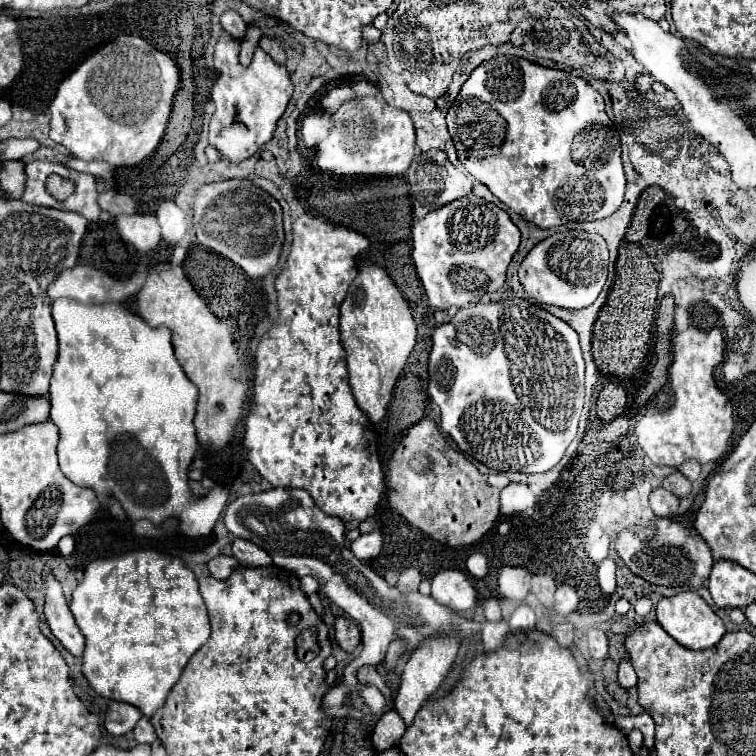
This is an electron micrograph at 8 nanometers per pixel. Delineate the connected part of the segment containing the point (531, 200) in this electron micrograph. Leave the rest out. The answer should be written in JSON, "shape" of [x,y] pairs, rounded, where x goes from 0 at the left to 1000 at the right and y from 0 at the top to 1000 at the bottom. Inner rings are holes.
{"shape":[[[660,71],[634,85],[618,103],[607,127],[602,130],[602,138],[591,148],[591,167],[604,196],[604,206],[610,217],[620,225],[620,230],[628,233],[636,243],[642,243],[649,257],[657,259],[671,275],[676,275],[692,291],[705,294],[713,302],[734,302],[753,294],[779,294],[800,288],[816,280],[824,267],[827,230],[821,217],[819,177],[808,164],[806,153],[800,151],[795,124],[771,103],[742,93],[718,90],[692,77]],[[644,148],[665,153],[671,175],[660,169],[660,175],[649,180],[647,169],[644,177]],[[655,190],[660,190],[660,201],[649,206],[644,196],[655,196]]]}

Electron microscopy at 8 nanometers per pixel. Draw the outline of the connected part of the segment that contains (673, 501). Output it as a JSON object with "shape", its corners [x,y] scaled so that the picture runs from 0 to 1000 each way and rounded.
{"shape":[[[866,646],[858,656],[858,664],[861,664],[861,675],[866,677],[866,683],[893,683],[896,680],[898,659],[882,651],[880,646]]]}

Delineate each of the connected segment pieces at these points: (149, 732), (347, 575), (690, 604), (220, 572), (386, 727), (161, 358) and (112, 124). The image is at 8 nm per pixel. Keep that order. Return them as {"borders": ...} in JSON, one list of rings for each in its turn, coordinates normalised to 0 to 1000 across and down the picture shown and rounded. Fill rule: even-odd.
{"borders":[[[[192,947],[181,955],[176,971],[179,971],[179,979],[181,979],[184,984],[202,984],[202,979],[208,976],[208,974],[205,974],[205,966],[202,966],[202,960],[200,960],[200,955],[197,955],[197,950],[192,950]]],[[[358,646],[343,653],[313,656],[300,669],[298,696],[306,706],[332,714],[335,720],[348,725],[366,749],[390,757],[396,765],[406,759],[419,765],[425,772],[422,783],[435,788],[448,804],[454,804],[454,810],[464,820],[475,825],[480,860],[470,870],[470,878],[464,881],[467,886],[478,881],[504,881],[509,876],[512,854],[520,847],[533,847],[538,857],[536,865],[541,868],[560,847],[575,839],[604,836],[607,844],[615,847],[636,833],[634,823],[615,817],[586,799],[578,799],[570,788],[562,788],[557,783],[530,786],[488,749],[480,749],[480,743],[464,735],[464,728],[459,728],[456,722],[454,690],[425,677],[403,648]],[[552,825],[554,841],[538,841],[541,833]]],[[[901,783],[888,791],[874,791],[869,799],[869,823],[885,841],[890,841],[901,854],[911,860],[943,857],[962,836],[956,820],[938,804],[938,799],[922,783]]],[[[287,735],[287,738],[282,738],[274,749],[276,749],[276,757],[279,757],[282,765],[298,767],[298,765],[303,765],[306,757],[316,749],[316,743],[313,743],[308,735]]],[[[517,939],[499,952],[493,966],[493,984],[499,992],[515,992],[530,979],[533,968],[536,968],[533,950],[522,939]]],[[[75,394],[67,402],[67,415],[73,423],[75,442],[78,442],[78,474],[75,474],[75,481],[70,489],[65,521],[67,521],[67,558],[78,566],[78,616],[81,616],[81,622],[91,630],[91,635],[97,640],[126,648],[136,672],[144,669],[144,656],[152,656],[160,664],[160,669],[168,677],[173,690],[192,685],[192,688],[200,688],[205,696],[213,696],[221,685],[234,685],[237,688],[237,698],[234,698],[237,706],[250,709],[250,712],[276,709],[282,704],[284,690],[290,688],[290,680],[298,672],[303,648],[282,646],[271,656],[258,656],[250,646],[250,630],[247,627],[250,627],[250,619],[253,619],[263,593],[266,593],[261,585],[261,577],[258,577],[258,563],[255,563],[261,513],[258,513],[258,508],[253,508],[253,503],[247,503],[245,492],[237,487],[237,479],[231,476],[231,468],[226,460],[226,439],[218,431],[200,434],[181,415],[171,413],[163,402],[107,402],[107,399],[94,397],[94,394]]],[[[157,48],[112,79],[83,111],[67,135],[67,185],[83,190],[107,212],[139,212],[149,220],[179,220],[210,193],[221,169],[229,130],[237,119],[237,90],[231,79],[184,48]]]]}

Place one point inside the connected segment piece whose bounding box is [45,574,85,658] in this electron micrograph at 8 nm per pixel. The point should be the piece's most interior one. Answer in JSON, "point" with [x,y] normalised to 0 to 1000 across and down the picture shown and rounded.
{"point":[75,811]}

